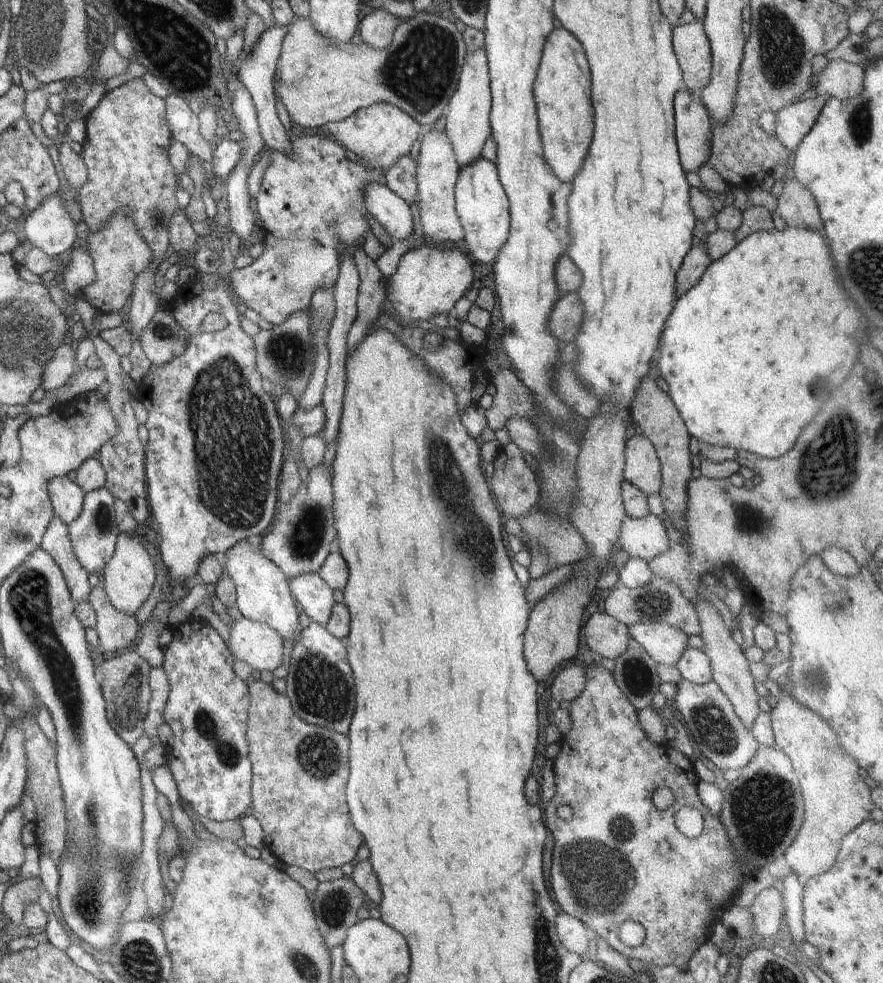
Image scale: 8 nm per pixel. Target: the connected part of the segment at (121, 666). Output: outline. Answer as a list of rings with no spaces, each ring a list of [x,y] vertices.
[[[136,651],[126,652],[122,656],[114,656],[102,662],[99,673],[99,685],[105,700],[106,716],[112,730],[131,747],[145,734],[144,719],[149,709],[151,688],[149,685],[149,664],[136,654]]]

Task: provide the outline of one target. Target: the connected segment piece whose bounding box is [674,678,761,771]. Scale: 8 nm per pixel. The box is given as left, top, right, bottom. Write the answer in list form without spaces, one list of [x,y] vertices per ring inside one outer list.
[[[682,679],[677,685],[674,697],[676,708],[684,717],[692,743],[698,746],[700,752],[715,764],[719,770],[743,769],[756,754],[761,745],[754,739],[752,733],[742,724],[734,707],[724,691],[716,682],[708,681],[704,684],[696,684]]]

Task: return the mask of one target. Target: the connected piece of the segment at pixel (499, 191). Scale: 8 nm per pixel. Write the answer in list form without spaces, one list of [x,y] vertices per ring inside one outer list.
[[[480,155],[469,165],[459,169],[454,194],[455,209],[465,232],[469,257],[482,264],[493,264],[498,251],[504,246],[505,240],[508,240],[510,226],[510,203],[496,165]]]

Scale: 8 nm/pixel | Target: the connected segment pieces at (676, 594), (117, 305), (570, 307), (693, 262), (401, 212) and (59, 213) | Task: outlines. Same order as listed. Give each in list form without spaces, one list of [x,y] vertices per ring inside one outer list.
[[[659,577],[652,578],[648,584],[635,589],[624,586],[618,580],[610,594],[608,594],[606,602],[604,602],[604,608],[606,614],[627,627],[631,627],[636,623],[666,623],[679,628],[688,636],[692,634],[701,636],[701,628],[695,606],[684,598],[681,590],[675,584]]]
[[[119,209],[106,227],[97,233],[89,232],[86,240],[82,241],[93,258],[93,267],[97,274],[94,284],[82,289],[82,297],[100,314],[124,313],[128,307],[134,277],[152,260],[152,251],[138,234],[137,226],[129,218],[129,212]]]
[[[563,294],[555,304],[549,319],[549,331],[559,340],[567,343],[575,340],[582,328],[584,308],[578,294]]]
[[[692,246],[683,259],[684,262],[680,266],[676,277],[676,300],[682,298],[685,293],[700,282],[701,276],[711,263],[704,246],[701,248]]]
[[[368,183],[363,188],[363,199],[367,212],[380,222],[392,240],[407,239],[412,234],[414,220],[409,204],[388,185]]]
[[[56,191],[44,199],[38,208],[25,214],[26,239],[50,256],[58,256],[78,242],[78,226],[65,207],[62,194],[62,191]]]

